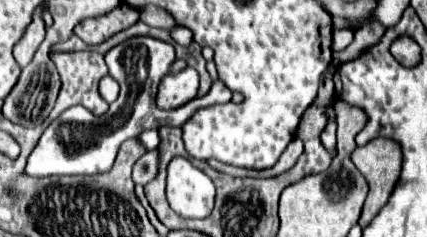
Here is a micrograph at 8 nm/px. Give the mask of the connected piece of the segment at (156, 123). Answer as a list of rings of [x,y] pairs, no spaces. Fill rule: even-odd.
[[[132,37],[110,49],[106,53],[106,65],[110,69],[110,75],[120,85],[118,99],[110,105],[108,113],[102,117],[86,113],[80,105],[70,107],[60,117],[56,117],[40,137],[32,155],[28,157],[26,173],[36,177],[106,173],[110,171],[116,159],[122,141],[138,137],[146,129],[158,129],[164,125],[182,127],[186,119],[190,119],[190,115],[194,115],[200,108],[220,105],[230,99],[230,89],[222,81],[214,81],[208,94],[203,97],[197,96],[178,109],[158,109],[154,103],[158,83],[162,81],[164,75],[170,73],[172,63],[174,63],[174,47],[154,37]]]

